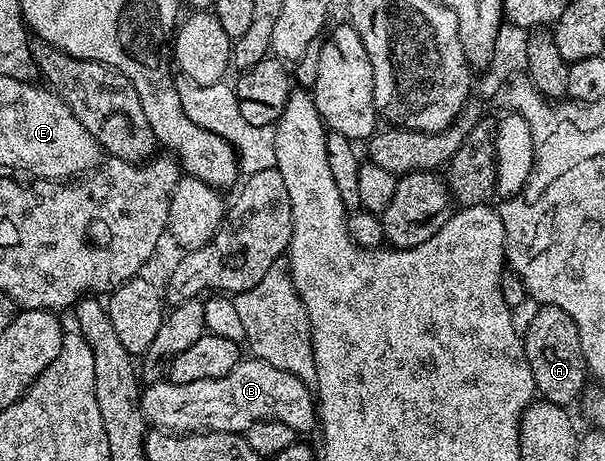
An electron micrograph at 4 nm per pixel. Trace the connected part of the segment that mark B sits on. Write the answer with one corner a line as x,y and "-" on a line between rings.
245,357
226,376
214,380
190,380
190,384
174,384
156,380
145,385
140,396
144,421
157,430
174,434
195,434
217,430
238,434
258,420
282,420
289,428
304,432
317,425
318,403
309,383
266,364
261,358

